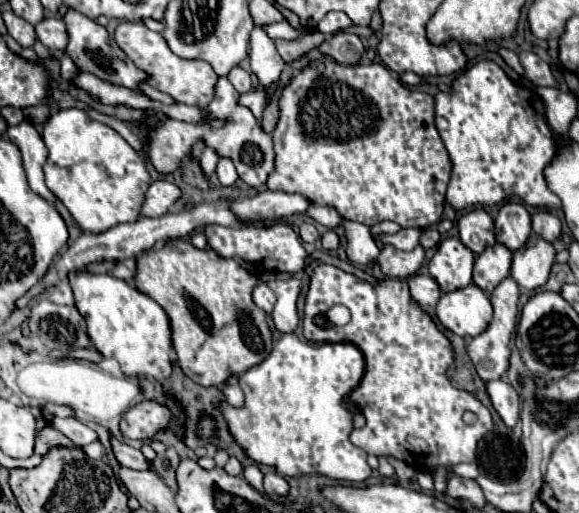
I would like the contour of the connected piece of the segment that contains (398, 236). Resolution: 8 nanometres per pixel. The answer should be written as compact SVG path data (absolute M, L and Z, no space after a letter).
M400 229L400 231L394 233L394 235L382 233L382 235L376 237L376 241L390 243L390 245L394 245L396 249L402 249L402 251L410 251L410 249L414 249L414 247L418 245L420 233L422 233L420 229Z

